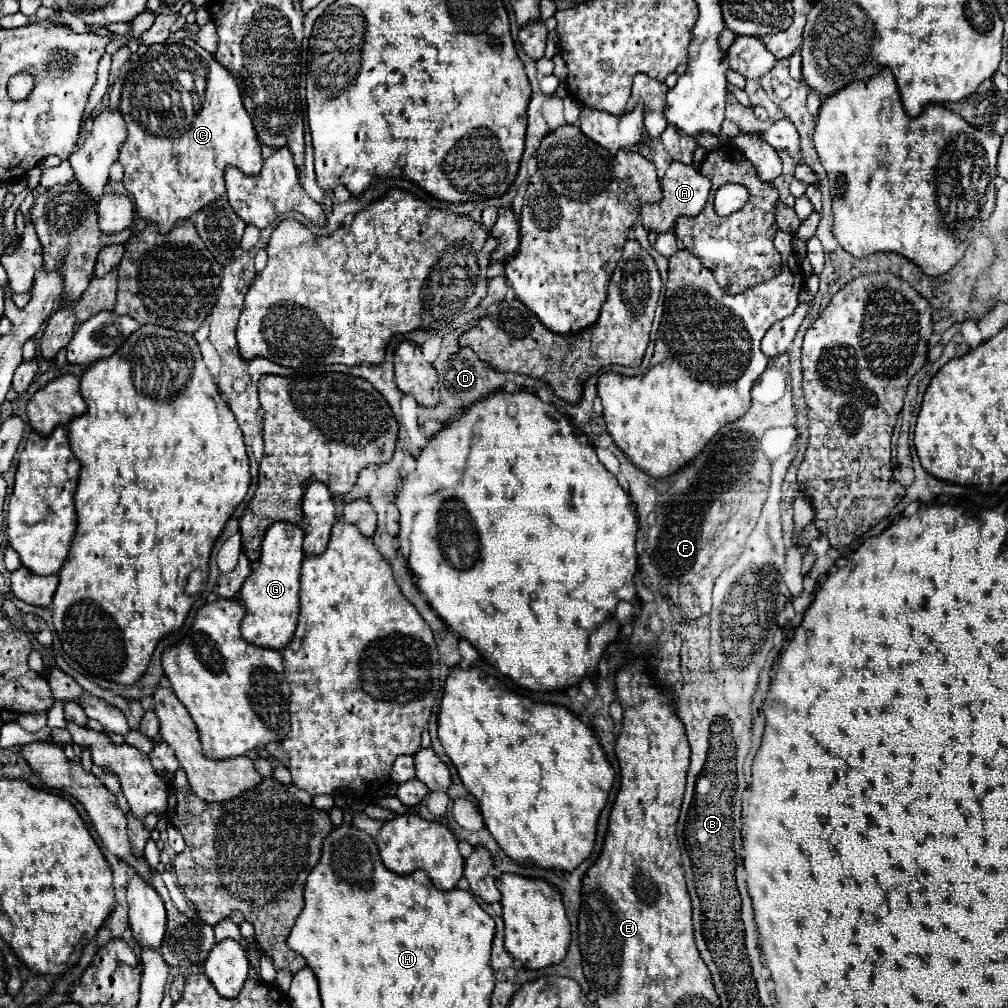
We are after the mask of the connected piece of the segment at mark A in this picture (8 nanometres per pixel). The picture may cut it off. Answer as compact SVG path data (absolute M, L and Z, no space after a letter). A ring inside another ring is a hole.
M674 161L668 167L660 185L662 185L662 195L664 195L660 205L644 205L644 209L642 209L644 229L652 231L652 233L658 233L658 235L670 231L674 227L676 219L682 217L682 215L684 217L696 217L704 209L704 205L708 201L708 195L710 195L710 181L704 175L698 173L698 167L684 165L684 163L678 163L678 161Z

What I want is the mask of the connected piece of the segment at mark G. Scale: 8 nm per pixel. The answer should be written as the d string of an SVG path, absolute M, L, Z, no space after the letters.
M274 523L262 541L260 561L254 565L248 581L244 581L240 591L240 601L246 607L246 617L242 621L242 637L258 647L282 651L294 635L298 625L298 593L300 593L300 567L304 559L302 551L304 531L292 523Z

